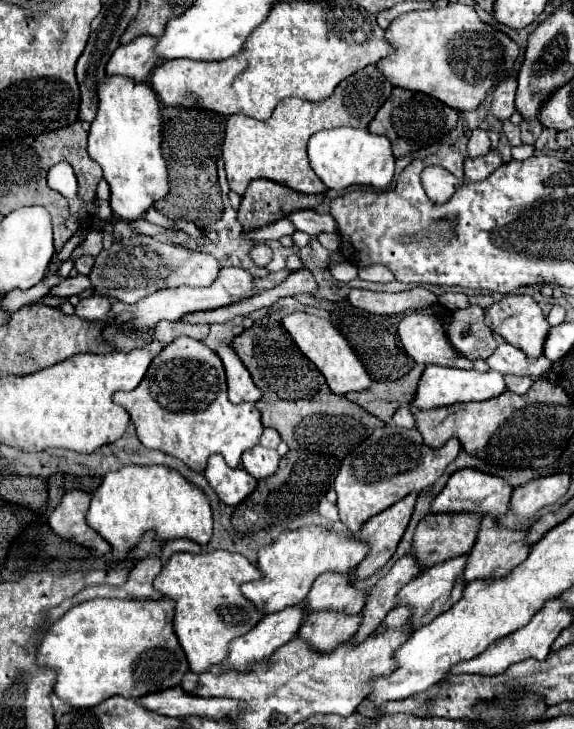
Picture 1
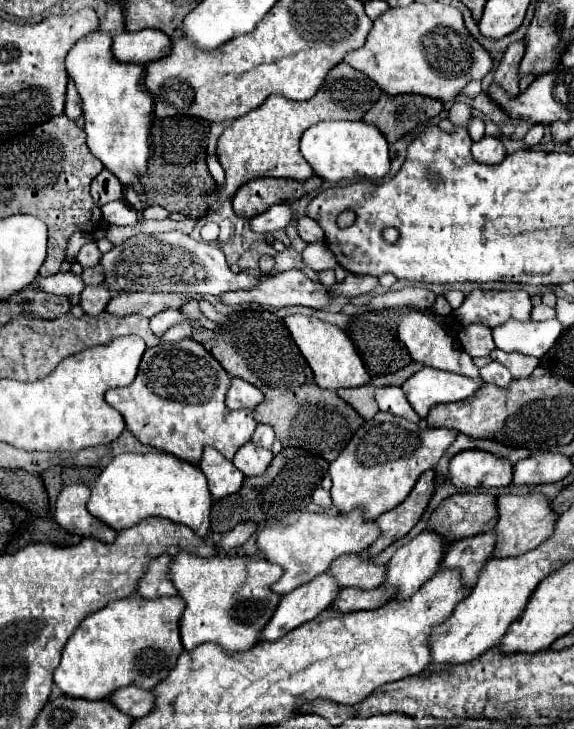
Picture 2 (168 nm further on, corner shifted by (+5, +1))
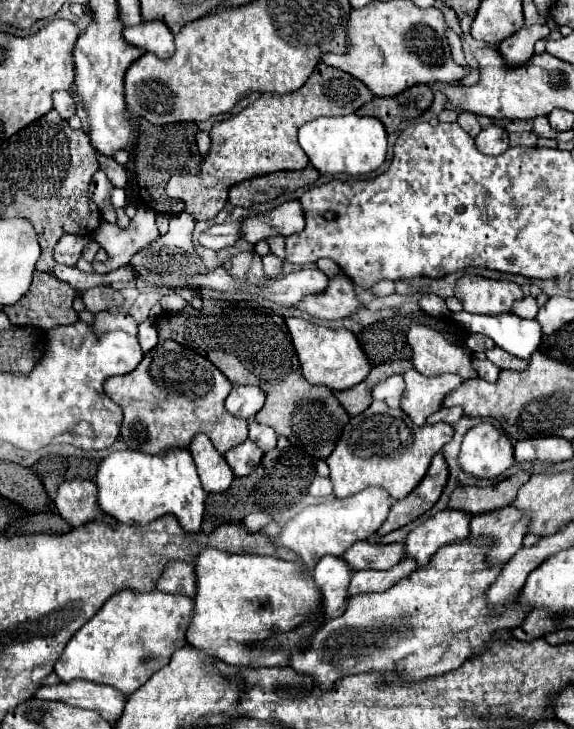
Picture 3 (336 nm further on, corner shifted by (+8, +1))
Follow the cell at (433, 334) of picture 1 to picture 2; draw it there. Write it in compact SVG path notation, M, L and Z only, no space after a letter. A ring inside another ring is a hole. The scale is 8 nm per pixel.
M412 311L410 315L406 315L398 327L398 337L400 341L406 345L406 349L410 351L414 361L424 363L426 367L434 367L434 369L444 369L444 371L452 371L452 373L460 373L472 379L478 379L478 367L472 363L472 357L468 353L464 353L462 349L454 349L454 341L452 337L428 315Z

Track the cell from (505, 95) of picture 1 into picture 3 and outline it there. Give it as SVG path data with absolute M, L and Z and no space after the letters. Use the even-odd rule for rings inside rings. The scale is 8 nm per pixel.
M533 25L523 27L499 45L499 53L505 59L507 67L519 67L521 63L527 63L533 57L533 47L539 39L545 39L549 35L547 25Z

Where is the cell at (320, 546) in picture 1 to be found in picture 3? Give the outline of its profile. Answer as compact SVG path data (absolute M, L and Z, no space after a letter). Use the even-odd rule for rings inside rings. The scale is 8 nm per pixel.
M369 487L347 499L333 499L323 501L319 505L309 505L283 527L283 531L273 539L273 543L275 547L287 547L295 551L299 555L299 561L303 563L303 569L311 571L321 557L341 557L345 549L349 549L349 545L353 545L355 541L369 539L385 523L389 507L391 501L387 491L377 487Z

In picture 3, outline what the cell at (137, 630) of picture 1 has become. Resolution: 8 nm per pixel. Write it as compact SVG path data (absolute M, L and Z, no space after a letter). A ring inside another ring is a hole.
M121 591L71 637L63 655L55 663L55 673L63 683L87 679L111 685L121 689L125 695L131 695L155 671L169 663L175 649L187 643L185 629L189 625L191 611L193 601L185 595L169 595L161 591Z

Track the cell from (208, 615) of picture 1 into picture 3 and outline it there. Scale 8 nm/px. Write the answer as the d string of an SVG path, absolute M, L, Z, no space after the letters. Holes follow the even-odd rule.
M203 549L195 559L195 577L197 577L197 593L193 597L195 609L187 629L187 643L203 649L205 653L229 663L229 665L251 665L251 667L283 667L287 651L265 649L265 659L245 659L247 643L265 641L275 633L285 633L287 629L295 629L307 621L321 625L321 592L313 585L309 573L301 573L299 563L283 561L277 557L261 557L261 555L235 555L217 549Z

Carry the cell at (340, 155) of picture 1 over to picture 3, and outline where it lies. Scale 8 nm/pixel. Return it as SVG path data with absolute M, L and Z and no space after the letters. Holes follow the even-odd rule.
M323 117L313 119L299 129L299 145L307 153L311 165L323 175L367 175L371 171L377 171L385 161L387 133L381 121L377 121L375 117Z

